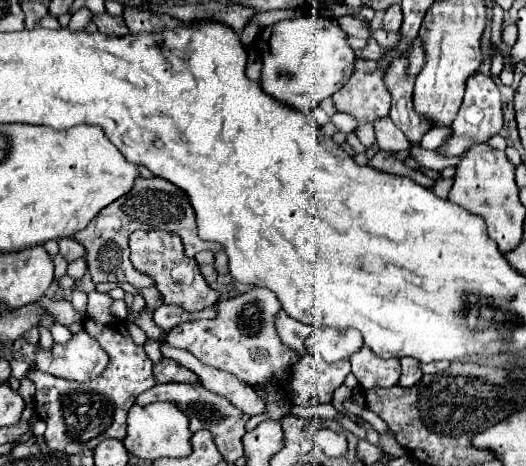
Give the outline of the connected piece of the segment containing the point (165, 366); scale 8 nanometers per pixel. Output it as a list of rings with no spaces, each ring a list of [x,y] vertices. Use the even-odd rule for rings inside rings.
[[[161,358],[161,362],[153,366],[153,374],[155,374],[155,382],[197,382],[199,380],[191,370],[167,358]]]

